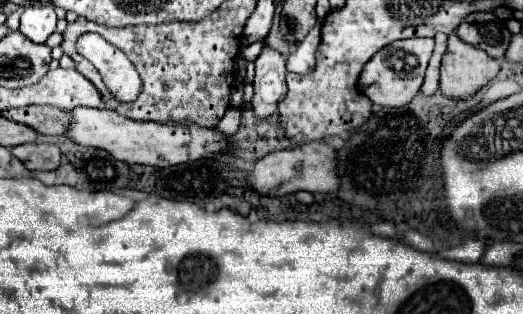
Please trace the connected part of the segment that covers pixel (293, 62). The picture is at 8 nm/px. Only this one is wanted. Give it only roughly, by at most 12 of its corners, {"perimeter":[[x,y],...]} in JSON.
{"perimeter":[[301,41],[287,59],[287,71],[309,73],[315,65],[311,47],[315,41]]}

